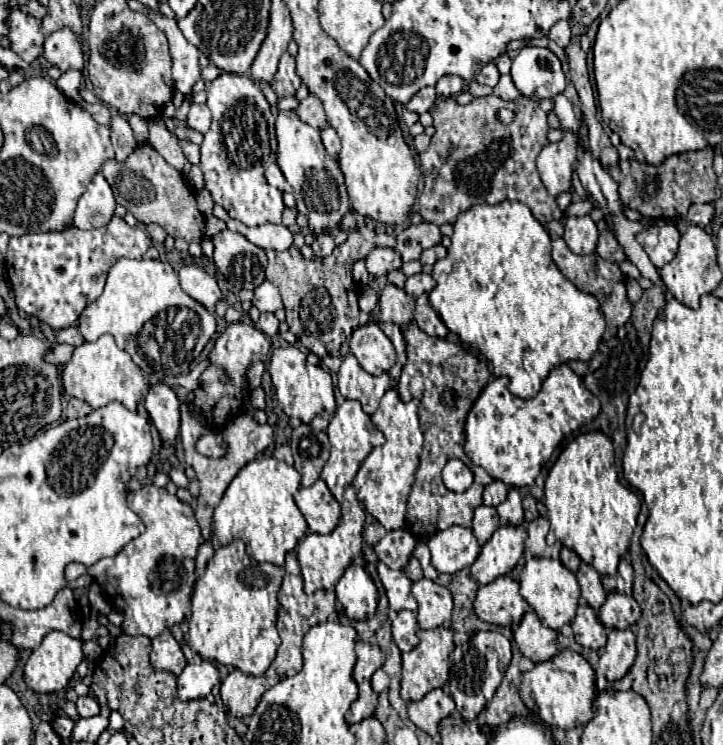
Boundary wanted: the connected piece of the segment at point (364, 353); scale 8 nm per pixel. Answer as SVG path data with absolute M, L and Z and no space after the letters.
M367 323L353 331L351 353L359 365L375 377L389 371L395 363L395 347L377 323Z

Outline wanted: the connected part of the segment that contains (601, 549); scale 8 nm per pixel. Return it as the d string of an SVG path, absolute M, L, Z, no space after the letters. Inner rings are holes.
M581 433L565 445L545 479L545 507L551 523L547 543L561 541L601 575L615 575L617 563L629 547L641 501L619 483L613 443L605 433Z

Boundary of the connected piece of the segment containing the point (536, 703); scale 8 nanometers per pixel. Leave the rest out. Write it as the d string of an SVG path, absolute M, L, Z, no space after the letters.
M563 649L553 659L537 663L531 671L523 673L521 697L527 709L551 727L571 729L577 725L587 725L593 719L595 671L583 655L571 649Z

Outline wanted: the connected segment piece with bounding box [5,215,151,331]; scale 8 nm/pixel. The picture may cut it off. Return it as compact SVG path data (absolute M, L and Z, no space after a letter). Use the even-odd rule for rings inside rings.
M117 215L105 227L91 231L67 227L63 231L11 237L5 267L15 293L15 305L25 315L37 317L55 331L77 327L83 309L103 293L111 265L119 257L141 259L149 245L151 239L141 227L129 227Z

